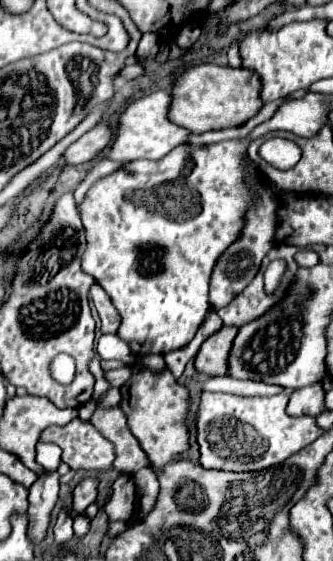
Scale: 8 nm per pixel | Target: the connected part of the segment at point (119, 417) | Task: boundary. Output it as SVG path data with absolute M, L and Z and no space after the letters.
M119 406L111 410L95 410L95 414L91 416L91 424L115 446L115 470L135 474L151 464L139 440L129 432L127 418Z

